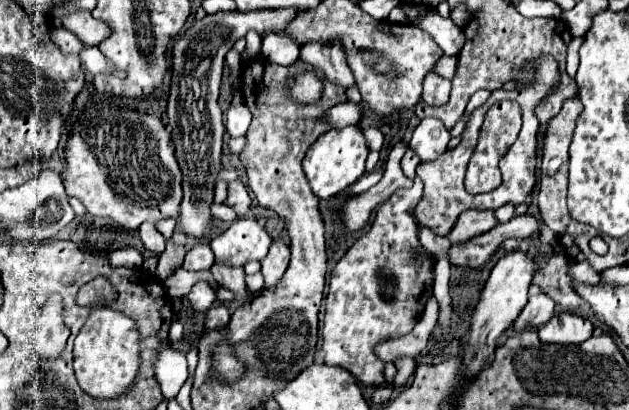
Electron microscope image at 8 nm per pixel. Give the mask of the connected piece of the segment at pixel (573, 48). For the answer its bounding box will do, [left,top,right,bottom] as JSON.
[566,37,584,77]

